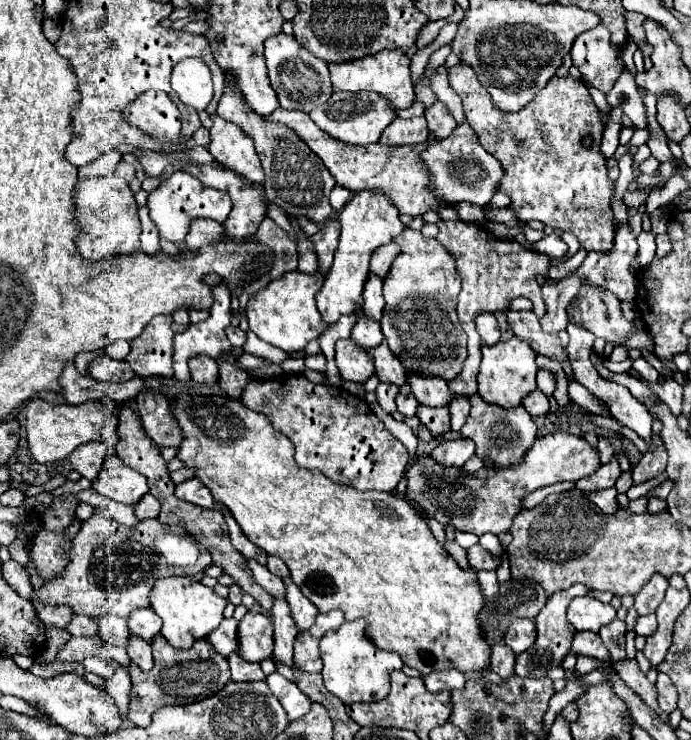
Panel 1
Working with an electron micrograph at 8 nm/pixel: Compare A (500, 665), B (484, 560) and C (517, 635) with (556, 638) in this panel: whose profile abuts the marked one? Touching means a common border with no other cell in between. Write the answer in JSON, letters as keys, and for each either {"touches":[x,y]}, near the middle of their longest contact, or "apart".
{"A":{"touches":[514,664]},"B":"apart","C":{"touches":[534,640]}}

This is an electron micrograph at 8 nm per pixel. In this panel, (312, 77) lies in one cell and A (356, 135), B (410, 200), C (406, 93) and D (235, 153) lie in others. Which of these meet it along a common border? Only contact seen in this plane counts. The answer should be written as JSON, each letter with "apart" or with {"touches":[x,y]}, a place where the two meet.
{"A":{"touches":[321,104]},"B":{"touches":[294,109]},"C":{"touches":[330,76]},"D":"apart"}

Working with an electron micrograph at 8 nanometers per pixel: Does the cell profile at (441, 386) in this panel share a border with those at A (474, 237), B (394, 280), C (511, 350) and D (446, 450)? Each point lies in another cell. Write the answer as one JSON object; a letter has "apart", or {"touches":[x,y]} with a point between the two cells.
{"A":{"touches":[448,388]},"B":{"touches":[427,374]},"C":"apart","D":"apart"}

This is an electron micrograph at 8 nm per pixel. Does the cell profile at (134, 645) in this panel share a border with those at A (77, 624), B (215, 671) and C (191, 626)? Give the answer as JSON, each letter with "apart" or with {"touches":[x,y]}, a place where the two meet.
{"A":"apart","B":{"touches":[152,659]},"C":"apart"}

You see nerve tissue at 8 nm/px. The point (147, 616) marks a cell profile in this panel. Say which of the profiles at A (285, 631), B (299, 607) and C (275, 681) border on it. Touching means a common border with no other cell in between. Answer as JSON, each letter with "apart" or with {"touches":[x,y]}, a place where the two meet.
{"A":"apart","B":"apart","C":"apart"}

